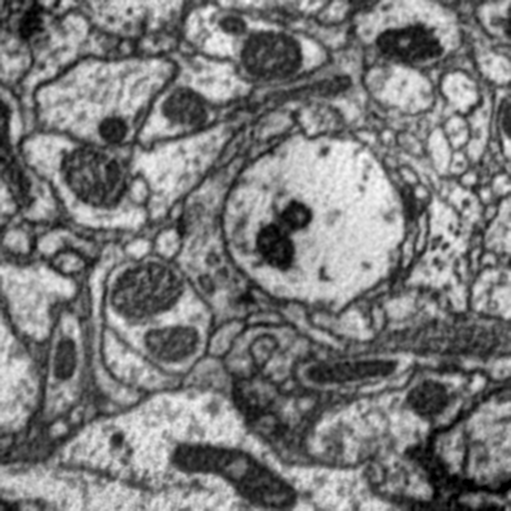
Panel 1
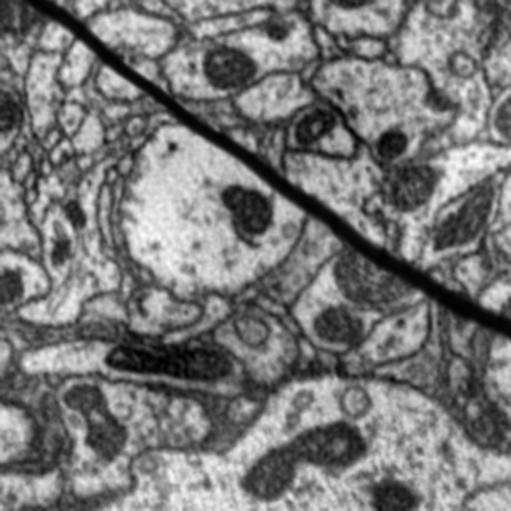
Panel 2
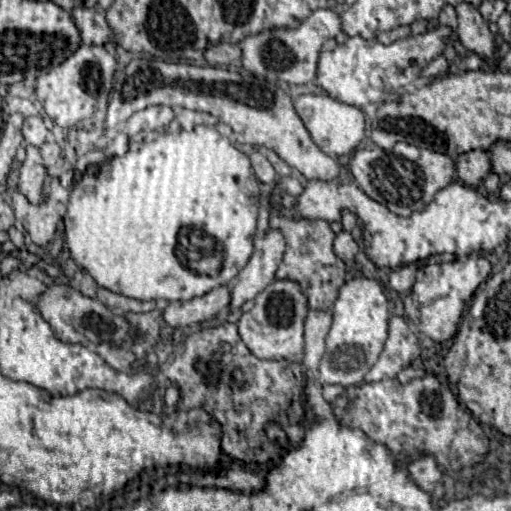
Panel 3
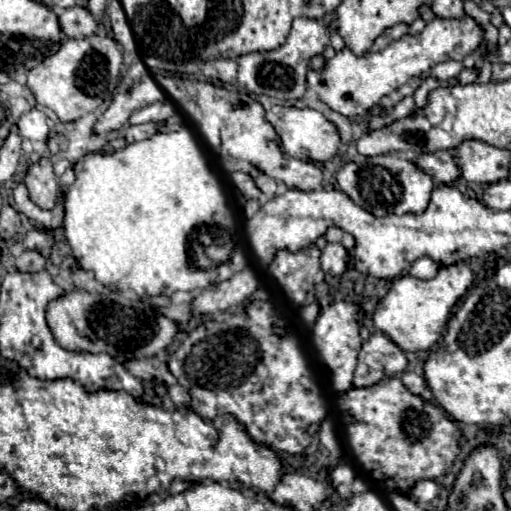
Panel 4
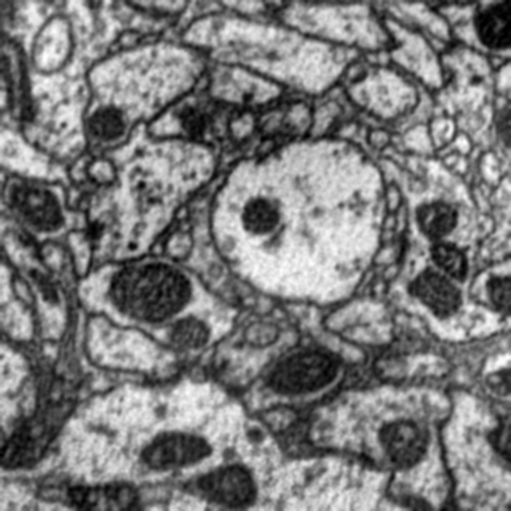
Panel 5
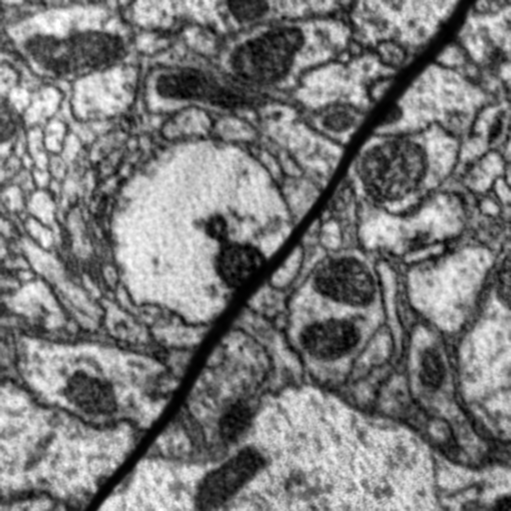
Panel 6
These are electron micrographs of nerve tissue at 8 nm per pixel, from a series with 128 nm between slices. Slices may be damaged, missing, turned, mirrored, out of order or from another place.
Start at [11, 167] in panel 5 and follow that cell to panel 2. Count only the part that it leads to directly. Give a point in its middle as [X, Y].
[412, 197]

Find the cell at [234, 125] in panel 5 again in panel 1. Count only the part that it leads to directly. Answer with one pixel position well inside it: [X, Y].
[273, 123]

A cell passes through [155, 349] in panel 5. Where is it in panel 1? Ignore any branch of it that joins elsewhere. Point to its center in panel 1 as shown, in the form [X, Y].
[126, 367]

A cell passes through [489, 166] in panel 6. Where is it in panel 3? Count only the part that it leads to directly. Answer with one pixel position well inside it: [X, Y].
[473, 168]

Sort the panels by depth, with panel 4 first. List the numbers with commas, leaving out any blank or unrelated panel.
4, 3, 6, 1, 2, 5

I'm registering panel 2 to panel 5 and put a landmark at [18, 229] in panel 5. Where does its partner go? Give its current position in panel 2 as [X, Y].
[479, 248]

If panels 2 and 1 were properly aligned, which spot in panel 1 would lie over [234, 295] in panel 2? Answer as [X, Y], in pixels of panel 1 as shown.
[283, 305]

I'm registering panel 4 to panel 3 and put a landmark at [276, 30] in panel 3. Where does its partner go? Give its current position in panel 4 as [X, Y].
[260, 39]

